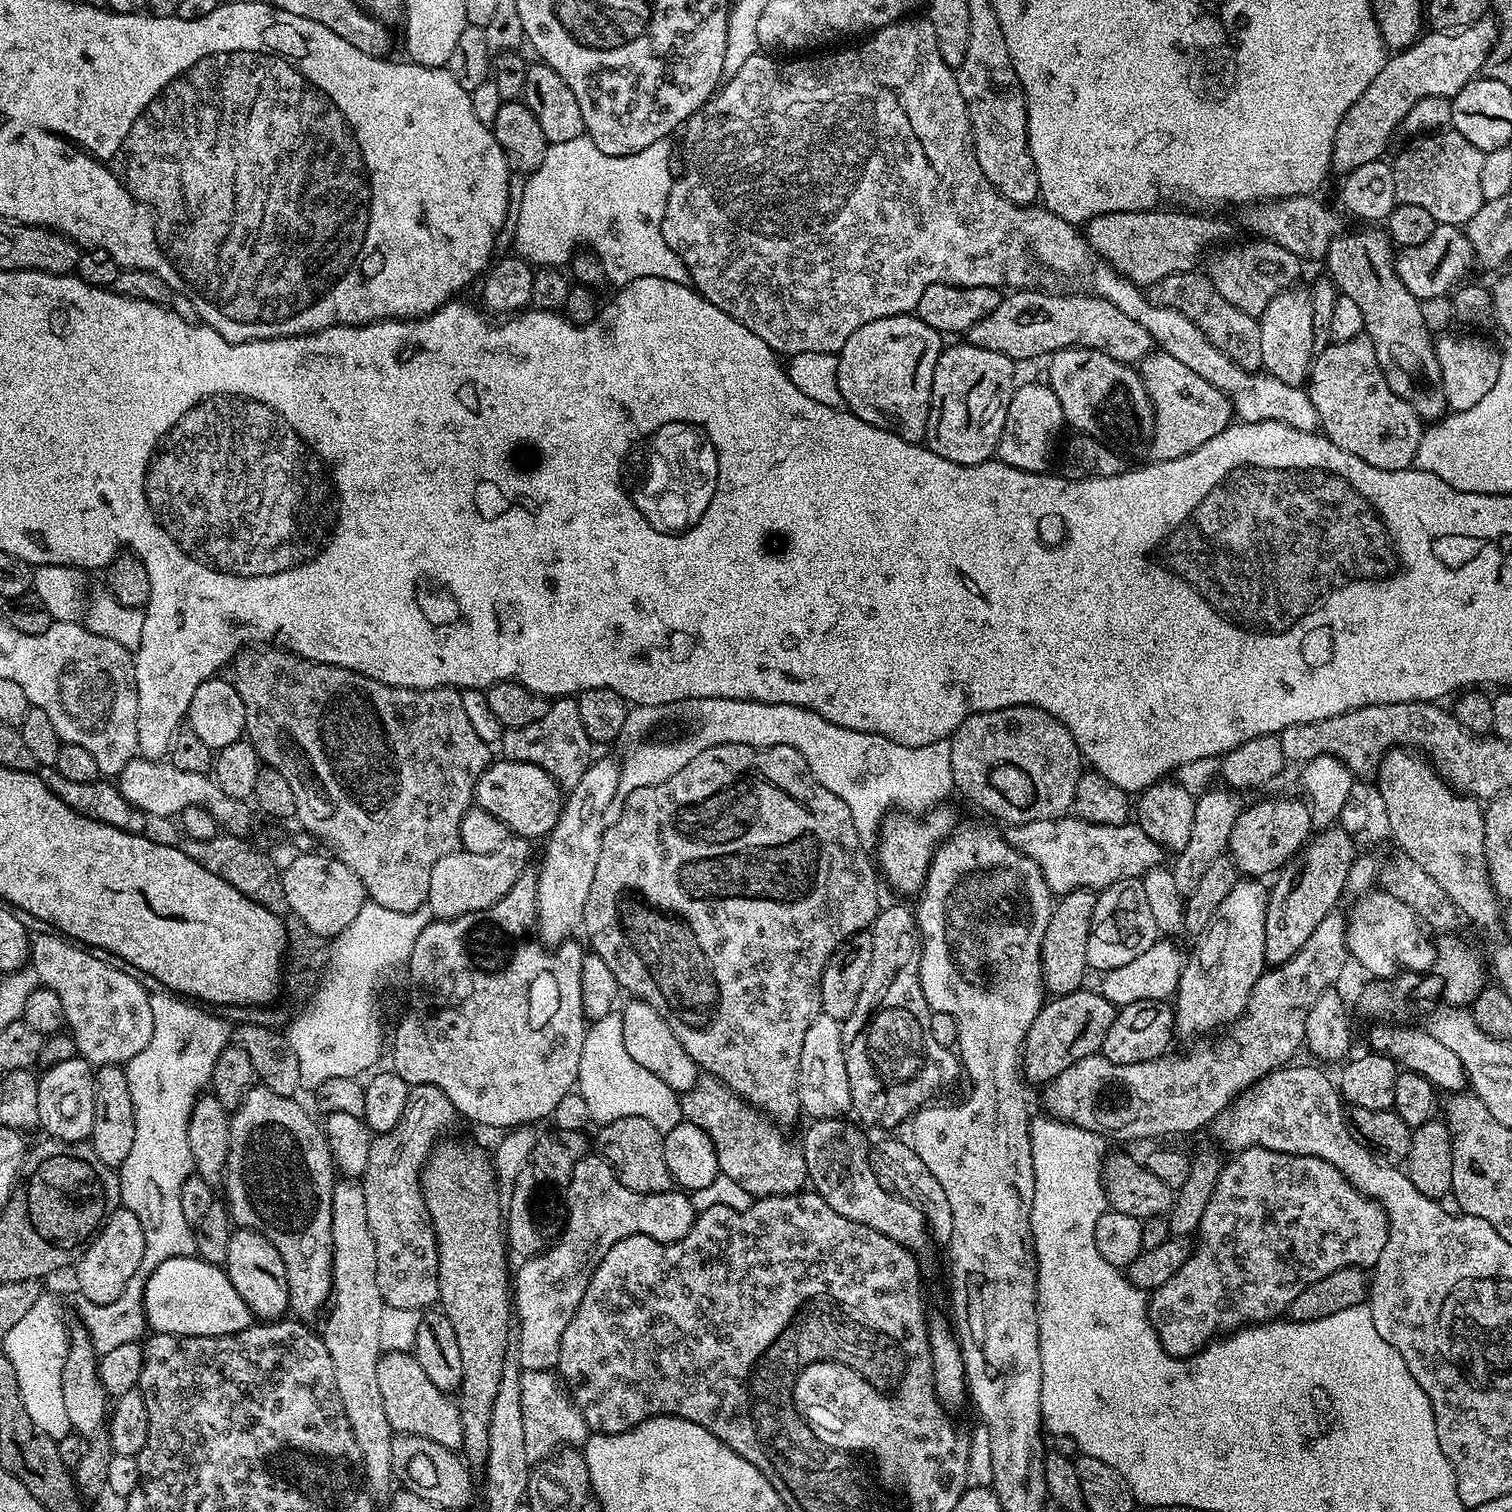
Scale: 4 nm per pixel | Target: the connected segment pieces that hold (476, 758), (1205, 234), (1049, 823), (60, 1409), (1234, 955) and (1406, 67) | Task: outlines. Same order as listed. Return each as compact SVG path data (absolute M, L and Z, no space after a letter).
M252 646L240 653L230 665L230 679L238 690L238 698L242 698L242 706L246 706L247 739L252 741L261 761L267 767L278 770L286 782L290 782L290 790L294 793L295 819L307 835L317 841L325 840L329 844L331 855L342 861L358 878L362 878L365 897L378 906L386 906L386 910L413 912L425 907L430 890L430 870L434 870L434 862L446 854L460 848L460 823L473 807L474 793L478 778L489 764L493 763L493 749L474 730L470 717L462 706L462 698L457 689L447 688L395 688L386 686L380 680L358 674L354 670L339 668L333 664L313 664L275 646Z
M1160 211L1102 214L1088 221L1082 235L1100 259L1107 260L1118 275L1141 286L1151 286L1162 278L1170 278L1170 274L1197 271L1207 248L1219 249L1233 239L1232 224L1228 220L1195 216L1192 212Z
M1069 814L1060 817L1059 820L1039 820L1021 824L1018 832L1020 832L1020 840L1018 839L1020 851L1040 867L1046 878L1046 886L1057 897L1064 896L1076 888L1103 890L1118 883L1119 880L1135 880L1143 877L1144 873L1152 868L1159 868L1165 863L1165 849L1160 848L1158 842L1154 842L1134 822L1118 826L1102 826L1085 820L1077 820L1075 815Z
M42 1294L30 1312L2 1339L2 1351L14 1362L18 1374L18 1390L34 1426L52 1440L59 1441L72 1432L66 1418L66 1402L62 1399L62 1368L66 1366L70 1329L60 1317L60 1304L54 1297Z
M1252 878L1237 879L1235 886L1222 898L1222 906L1214 914L1199 937L1200 945L1184 962L1184 969L1174 997L1174 1028L1184 1036L1200 1036L1215 1028L1227 1029L1248 1008L1255 983L1266 971L1266 906L1268 898L1263 883Z
M1485 14L1478 22L1453 32L1425 31L1409 48L1389 55L1374 82L1366 86L1362 98L1346 110L1342 122L1338 124L1338 134L1334 134L1331 171L1347 174L1358 170L1358 166L1366 166L1366 162L1381 159L1392 135L1401 131L1406 114L1410 114L1410 106L1427 96L1457 96L1462 86L1481 75L1497 35L1497 21Z

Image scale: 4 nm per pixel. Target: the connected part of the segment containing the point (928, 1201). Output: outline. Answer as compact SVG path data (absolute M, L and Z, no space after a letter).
M880 1140L870 1148L872 1161L872 1173L876 1180L891 1196L902 1198L910 1202L924 1216L928 1223L928 1230L933 1241L940 1246L947 1246L954 1234L954 1210L950 1210L950 1201L946 1198L946 1190L934 1174L930 1174L930 1166L918 1158L918 1154L912 1149L911 1143L900 1140Z

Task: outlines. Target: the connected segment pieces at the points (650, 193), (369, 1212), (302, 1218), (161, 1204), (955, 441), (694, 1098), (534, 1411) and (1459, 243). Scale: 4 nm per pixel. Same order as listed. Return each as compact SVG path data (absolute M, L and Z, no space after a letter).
M587 134L578 138L570 138L570 142L549 144L546 154L542 158L542 166L538 166L538 170L527 173L525 180L528 181L525 182L524 189L520 192L520 205L514 208L516 237L513 238L512 244L516 247L513 248L515 255L519 256L521 260L528 261L533 266L564 266L571 261L578 246L587 246L591 251L595 252L597 258L602 262L602 270L606 270L609 285L623 286L634 282L638 278L666 278L670 282L688 284L689 278L686 266L676 257L674 250L670 250L666 246L666 242L662 238L662 230L660 229L662 218L666 214L666 198L670 194L674 179L674 171L672 172L671 168L672 143L671 139L659 140L658 142L653 142L651 146L646 146L646 150L638 150L638 154L626 154L625 156L602 154L602 150L598 150L598 146L594 146L594 142Z
M414 1084L408 1089L408 1108L402 1114L398 1126L389 1132L381 1132L370 1146L370 1159L362 1177L366 1198L366 1222L370 1222L370 1234L374 1234L374 1246L378 1254L378 1290L385 1305L396 1308L428 1310L439 1301L440 1278L438 1276L438 1246L432 1230L432 1219L426 1210L426 1202L420 1189L420 1171L432 1151L433 1144L445 1135L444 1132L458 1120L456 1108L438 1090L438 1086Z
M257 1086L252 1088L246 1098L234 1109L230 1119L230 1154L226 1158L226 1166L222 1173L223 1199L226 1201L229 1216L232 1217L233 1225L241 1228L249 1228L258 1234L262 1234L282 1254L282 1266L286 1266L286 1282L288 1283L288 1306L293 1317L304 1322L312 1322L316 1315L325 1311L332 1294L332 1195L338 1179L334 1171L332 1152L328 1149L328 1143L324 1137L323 1127L312 1121L312 1116L299 1104L299 1099L290 1096L274 1094L272 1088Z
M167 990L156 991L160 992L153 991L150 995L150 1010L154 1010L154 1036L150 1038L146 1050L130 1058L124 1068L130 1086L130 1100L134 1102L134 1146L130 1154L126 1154L126 1162L118 1169L121 1205L138 1214L138 1222L142 1222L142 1234L146 1238L146 1250L138 1270L134 1270L134 1278L126 1282L126 1290L122 1290L114 1302L95 1304L84 1300L81 1303L83 1331L100 1354L114 1350L114 1346L137 1343L141 1339L139 1336L145 1335L144 1287L153 1270L170 1258L196 1255L196 1234L193 1225L188 1224L182 1214L180 1199L184 1180L194 1172L188 1141L188 1115L192 1113L198 1097L209 1087L218 1054L222 1054L222 1050L230 1044L230 1024L228 1028L226 1021L203 1012L208 1010L179 995Z
M967 342L956 344L953 348L945 347L934 366L926 437L928 449L955 464L981 464L993 459L998 442L1002 438L1002 426L1006 426L1006 410L1010 406L1010 398L1018 387L1016 368L1017 365L1006 354L982 350Z
M701 1075L692 1089L680 1096L680 1108L687 1123L702 1126L710 1134L721 1173L738 1182L753 1198L793 1196L809 1183L803 1147L787 1140L759 1108L748 1104L718 1077Z
M521 1371L522 1426L524 1428L526 1458L539 1462L565 1446L584 1446L588 1443L590 1429L584 1420L584 1413L576 1407L567 1387L555 1371Z
M1437 224L1434 234L1426 238L1426 242L1419 246L1399 249L1395 253L1394 263L1398 278L1406 286L1406 290L1410 290L1416 300L1423 301L1448 296L1451 288L1455 289L1461 283L1459 280L1474 268L1474 257L1463 227Z

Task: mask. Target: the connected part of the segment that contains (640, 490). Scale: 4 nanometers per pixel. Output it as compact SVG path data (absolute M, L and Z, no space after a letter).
M664 420L656 424L652 432L636 436L636 440L631 440L627 447L630 450L617 451L614 478L610 481L618 499L627 502L632 512L636 512L642 523L656 532L656 536L664 536L668 540L684 540L684 536L692 536L692 532L704 524L720 492L722 461L720 448L716 448L716 440L712 440L712 432L708 432L700 420Z

